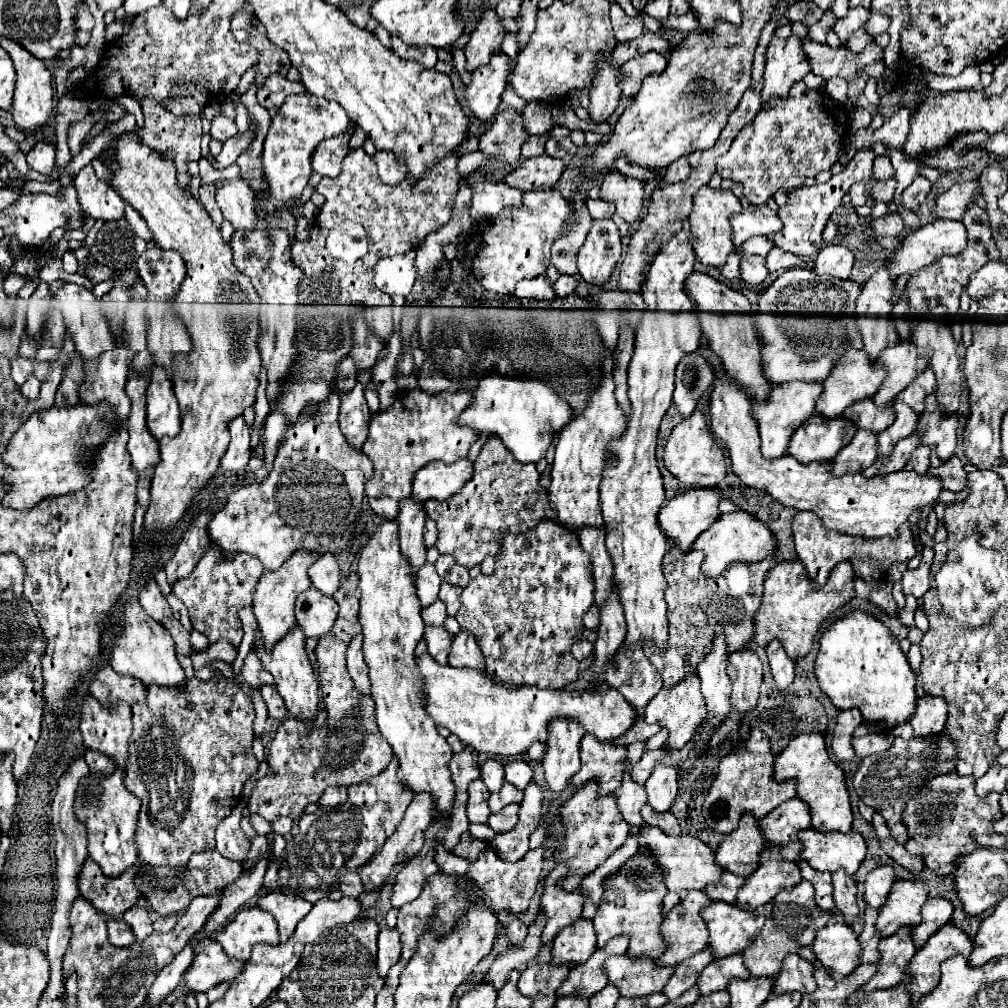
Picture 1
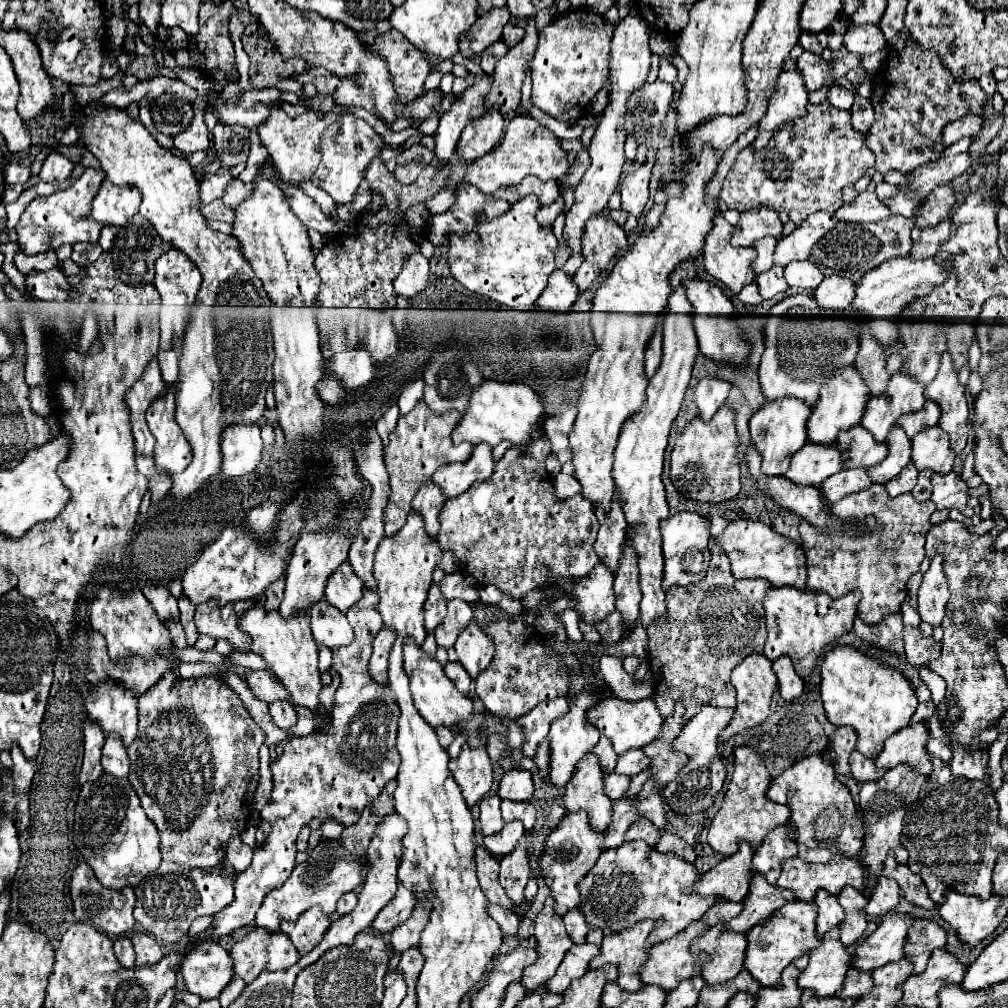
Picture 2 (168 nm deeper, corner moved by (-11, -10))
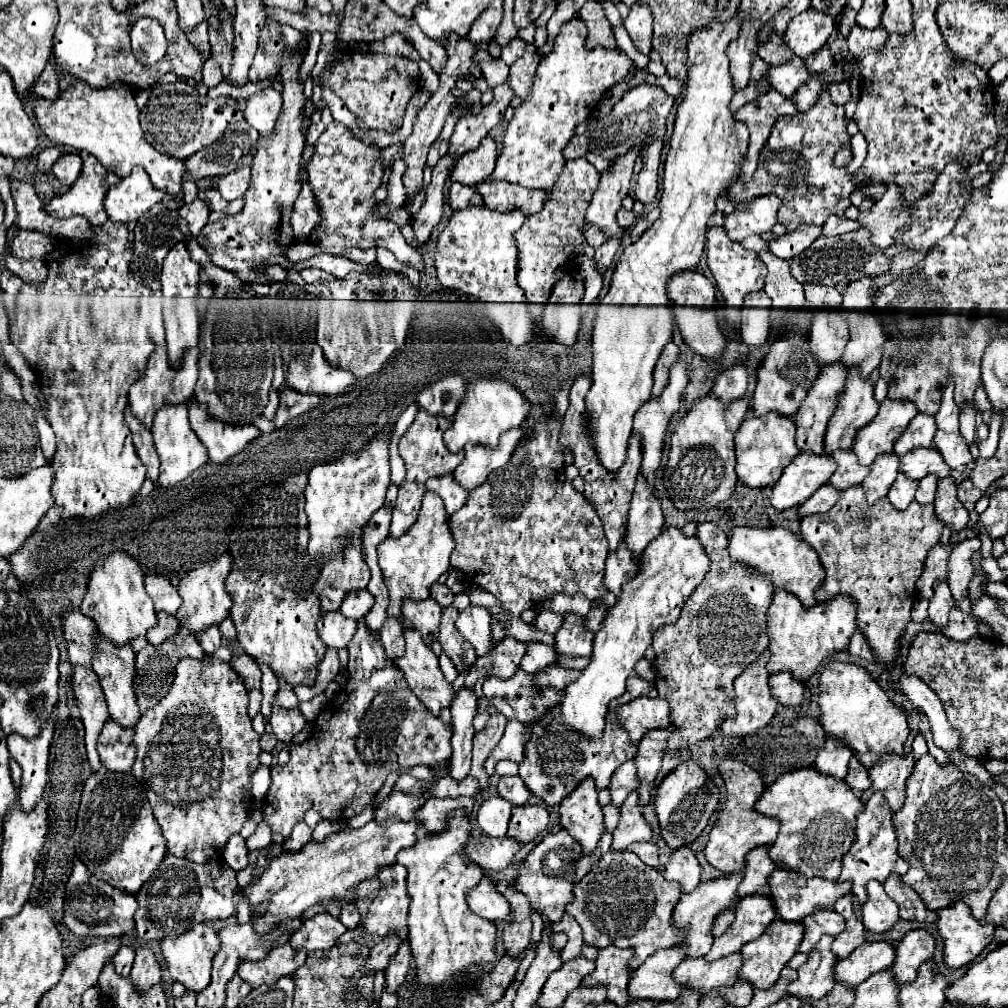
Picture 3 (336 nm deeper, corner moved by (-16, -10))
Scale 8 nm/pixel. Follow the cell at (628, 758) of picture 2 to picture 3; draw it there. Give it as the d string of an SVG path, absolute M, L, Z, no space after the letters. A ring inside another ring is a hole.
M628 760L626 764L622 764L620 768L616 768L616 772L610 778L610 796L612 796L612 806L620 806L626 796L636 790L636 768L634 768L634 760Z

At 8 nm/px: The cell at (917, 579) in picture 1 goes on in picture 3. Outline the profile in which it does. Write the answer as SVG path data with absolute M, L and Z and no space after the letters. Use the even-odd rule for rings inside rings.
M940 582L936 588L934 588L934 596L930 598L930 622L936 624L936 626L946 626L948 624L948 612L952 610L954 606L954 600L952 600L952 594L950 594L950 588L946 582Z

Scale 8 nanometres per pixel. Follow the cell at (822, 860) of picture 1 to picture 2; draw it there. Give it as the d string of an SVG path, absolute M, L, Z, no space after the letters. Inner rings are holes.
M793 856L793 858L783 862L783 872L781 872L779 880L777 880L777 886L793 890L795 898L805 900L805 902L813 900L815 898L815 890L819 890L819 888L825 888L831 894L839 894L841 888L847 886L847 884L857 888L857 890L865 888L865 866L861 864L859 858L833 856L831 862L827 862L827 864L811 864L811 862L801 860L799 856Z

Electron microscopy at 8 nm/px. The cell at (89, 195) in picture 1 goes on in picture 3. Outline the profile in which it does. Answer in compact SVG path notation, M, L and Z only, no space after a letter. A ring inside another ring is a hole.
M136 168L122 182L114 184L106 198L104 206L112 222L132 222L138 220L148 208L164 198L164 192L158 190L150 180L144 168Z

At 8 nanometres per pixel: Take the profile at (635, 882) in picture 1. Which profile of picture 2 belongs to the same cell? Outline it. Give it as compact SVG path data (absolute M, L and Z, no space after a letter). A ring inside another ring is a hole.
M643 920L621 932L607 932L601 942L601 952L589 964L589 968L601 968L603 964L617 964L619 978L617 984L623 990L635 992L643 988L639 970L649 958L645 948L649 932L659 924L659 920Z

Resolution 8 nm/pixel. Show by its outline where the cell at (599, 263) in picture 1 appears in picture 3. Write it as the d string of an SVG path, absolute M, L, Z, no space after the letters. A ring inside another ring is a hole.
M644 142L636 144L628 154L616 158L612 162L612 168L600 174L600 186L588 206L586 222L600 226L608 234L608 238L622 238L624 234L624 230L616 222L616 212L622 208L622 198L630 190L634 160L640 156L642 146Z

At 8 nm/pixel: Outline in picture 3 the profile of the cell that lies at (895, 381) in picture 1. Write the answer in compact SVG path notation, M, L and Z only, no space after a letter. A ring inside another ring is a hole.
M884 400L878 408L876 418L860 428L854 438L852 452L858 458L858 464L870 466L876 456L890 454L894 440L906 430L908 422L916 416L912 404L900 404L900 400Z

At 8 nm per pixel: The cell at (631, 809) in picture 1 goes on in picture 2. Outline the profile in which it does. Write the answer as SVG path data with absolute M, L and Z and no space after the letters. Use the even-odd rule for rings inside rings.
M645 818L645 822L639 820L637 824L631 824L629 832L625 834L625 840L645 840L655 846L659 840L659 830L655 824L651 824L651 820Z

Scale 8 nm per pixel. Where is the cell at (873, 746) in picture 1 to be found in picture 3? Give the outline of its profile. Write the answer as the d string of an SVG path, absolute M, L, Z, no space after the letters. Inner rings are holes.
M856 756L850 758L850 764L848 764L848 776L844 778L844 782L856 790L856 792L864 792L870 788L870 780L868 780L868 770L858 762Z

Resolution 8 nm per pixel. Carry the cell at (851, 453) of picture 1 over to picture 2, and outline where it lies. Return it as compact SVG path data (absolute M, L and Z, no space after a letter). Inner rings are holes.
M849 468L849 470L843 470L835 476L829 476L823 484L821 484L821 492L823 496L833 504L833 502L839 502L841 498L849 496L849 494L855 494L855 492L861 492L861 490L867 490L873 482L867 474L869 470L867 468Z

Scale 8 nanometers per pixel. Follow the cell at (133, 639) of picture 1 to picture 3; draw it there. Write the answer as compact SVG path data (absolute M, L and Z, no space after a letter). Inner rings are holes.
M112 552L92 566L86 594L82 598L82 612L92 618L98 630L116 646L124 646L132 638L146 636L146 632L156 626L154 604L144 590L144 574L138 562L126 552Z

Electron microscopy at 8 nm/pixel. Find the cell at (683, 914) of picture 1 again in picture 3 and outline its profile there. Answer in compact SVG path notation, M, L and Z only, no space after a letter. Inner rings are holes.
M672 946L650 956L638 970L632 972L628 982L628 994L634 1000L670 1002L680 996L684 988L672 980L674 968L684 960L684 952Z

